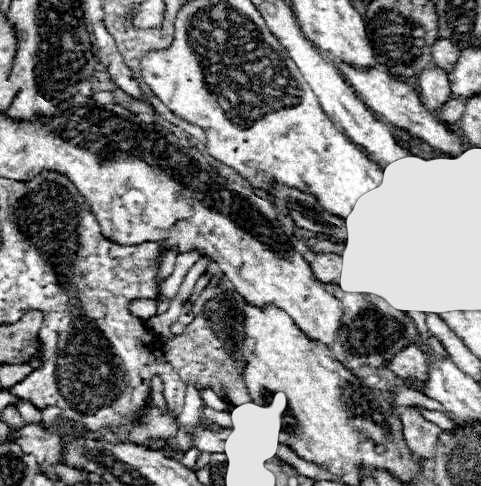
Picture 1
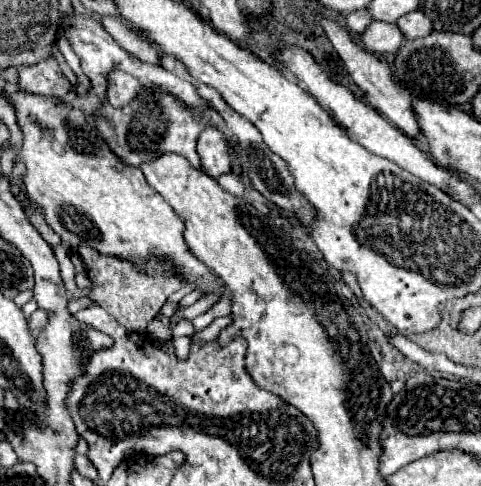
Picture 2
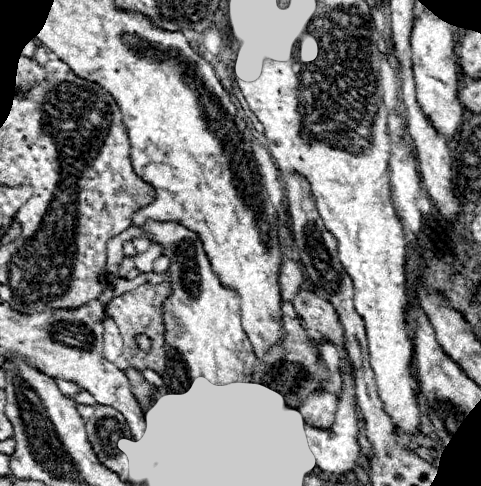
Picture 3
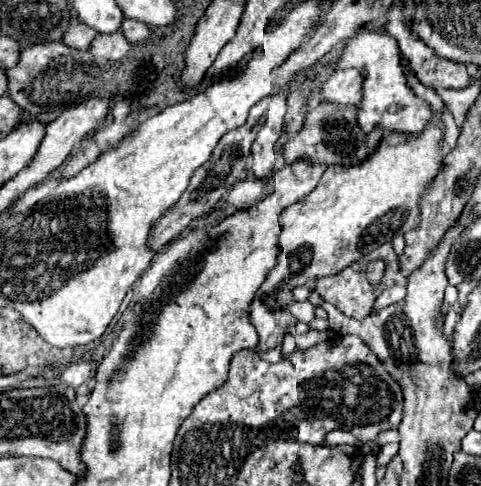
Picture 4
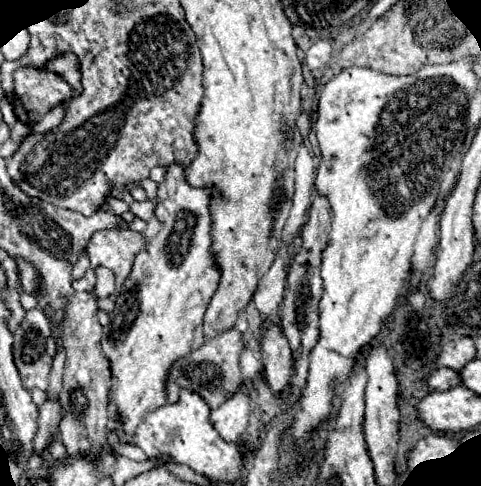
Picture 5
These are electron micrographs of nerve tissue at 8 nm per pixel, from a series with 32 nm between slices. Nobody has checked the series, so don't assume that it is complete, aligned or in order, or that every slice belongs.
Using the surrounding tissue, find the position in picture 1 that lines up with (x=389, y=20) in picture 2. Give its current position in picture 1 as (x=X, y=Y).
(x=451, y=84)

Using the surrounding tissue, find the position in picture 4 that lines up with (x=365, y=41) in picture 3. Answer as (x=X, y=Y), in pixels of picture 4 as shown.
(x=4, y=239)

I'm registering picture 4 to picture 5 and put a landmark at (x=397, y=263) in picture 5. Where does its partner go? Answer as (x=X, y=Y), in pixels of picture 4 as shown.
(x=118, y=154)

